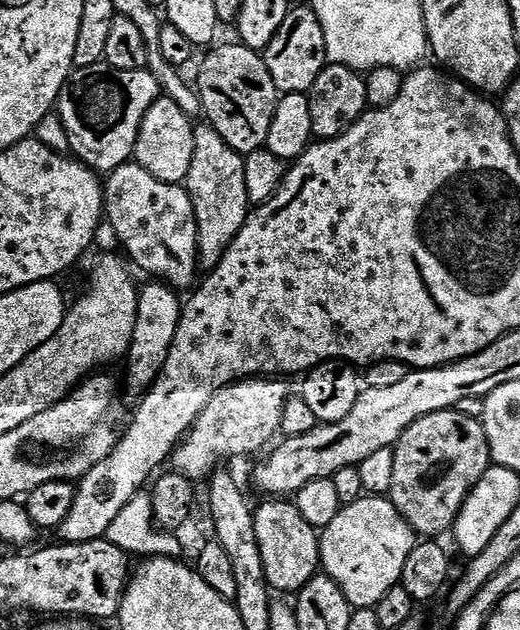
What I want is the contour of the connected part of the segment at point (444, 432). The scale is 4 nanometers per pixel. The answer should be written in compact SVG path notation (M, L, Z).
M454 409L429 413L409 425L409 429L405 429L399 442L395 444L394 452L389 498L419 537L439 537L442 531L450 532L465 497L493 463L482 422L463 416Z

